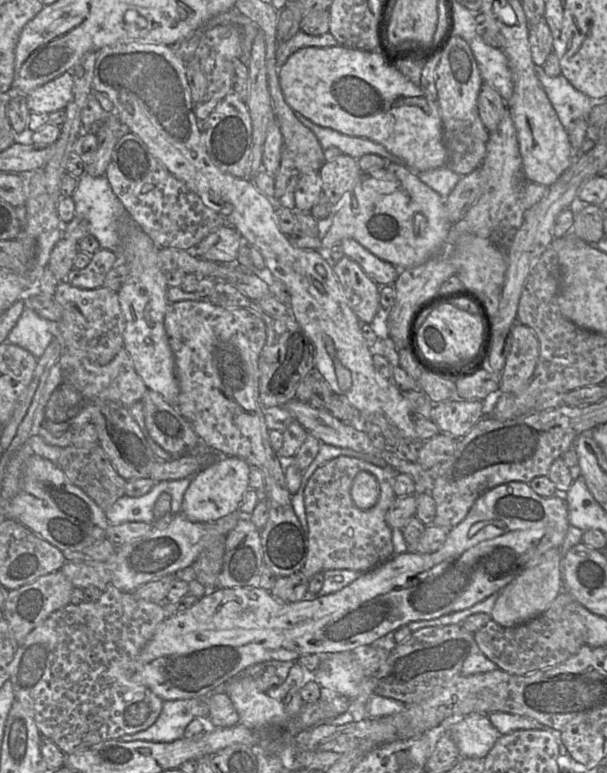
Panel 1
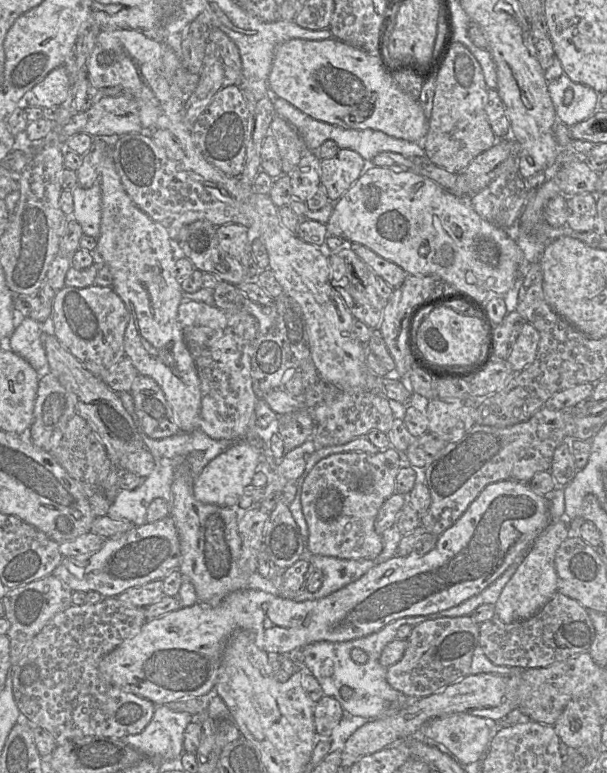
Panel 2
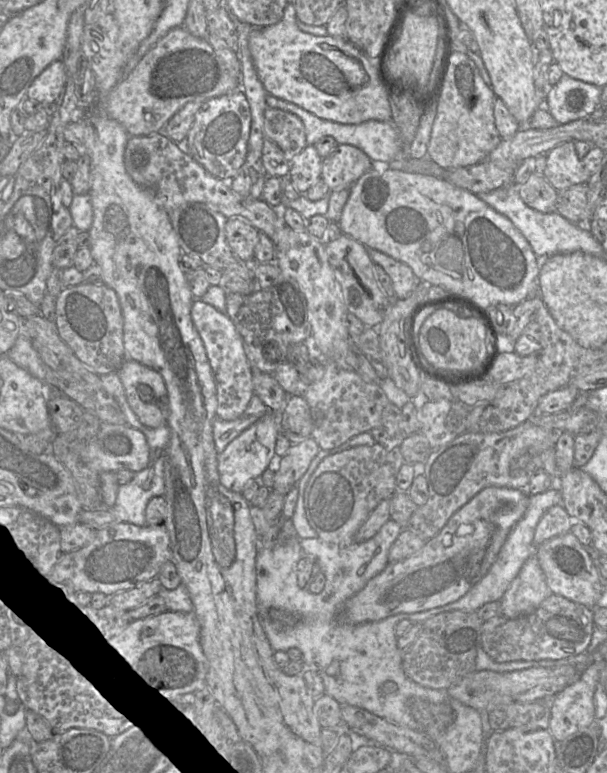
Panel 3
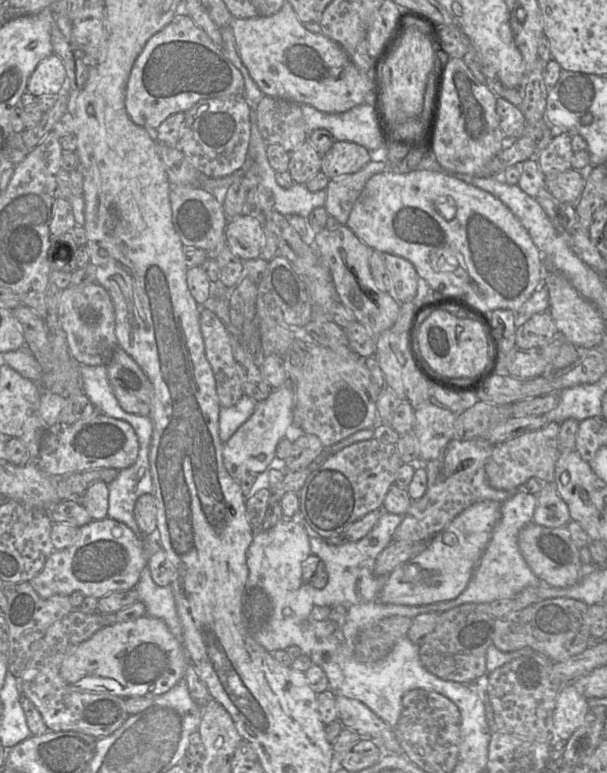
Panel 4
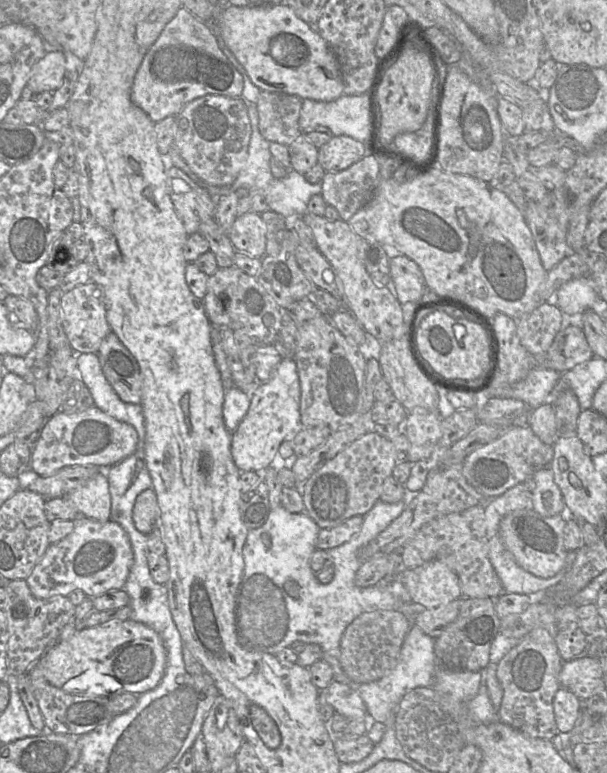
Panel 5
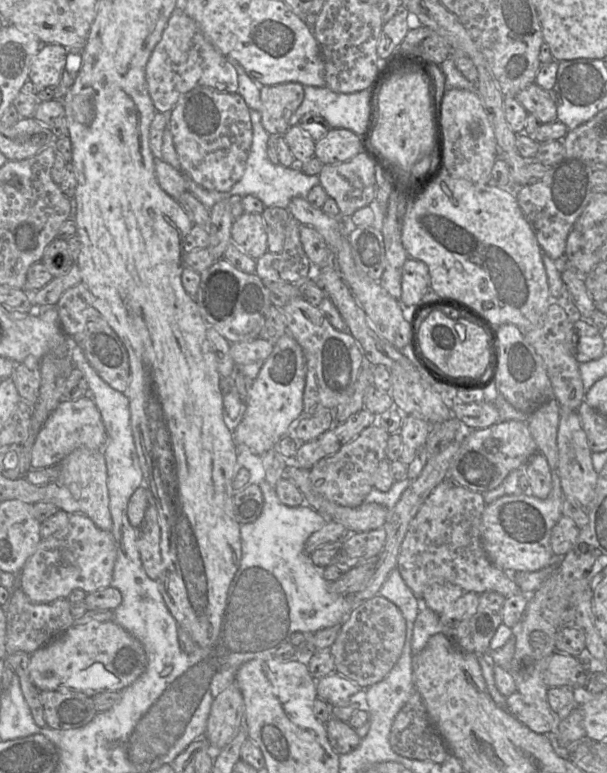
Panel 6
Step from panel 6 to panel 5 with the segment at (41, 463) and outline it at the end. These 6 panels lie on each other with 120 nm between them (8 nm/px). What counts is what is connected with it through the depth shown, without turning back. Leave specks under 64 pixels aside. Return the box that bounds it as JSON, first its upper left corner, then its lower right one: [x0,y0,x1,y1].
[31,405,138,477]

